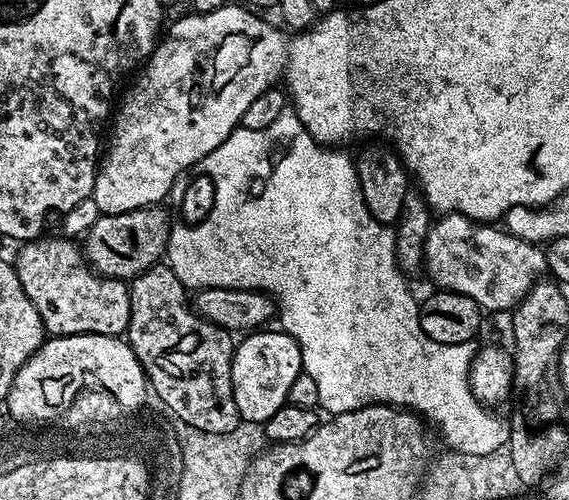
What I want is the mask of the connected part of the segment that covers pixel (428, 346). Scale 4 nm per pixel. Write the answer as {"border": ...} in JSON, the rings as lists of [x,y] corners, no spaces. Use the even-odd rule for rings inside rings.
{"border":[[[286,109],[279,118],[267,125],[267,129],[247,129],[238,126],[232,131],[215,149],[207,156],[203,164],[204,174],[215,185],[215,205],[211,213],[201,223],[192,225],[174,226],[169,232],[169,250],[167,252],[167,265],[179,277],[179,281],[187,289],[194,292],[202,291],[205,287],[226,287],[227,289],[251,289],[252,291],[264,291],[273,302],[277,304],[279,312],[279,327],[285,331],[299,345],[301,350],[301,369],[310,375],[318,386],[319,407],[322,412],[329,411],[330,416],[342,415],[348,411],[362,411],[364,407],[384,405],[396,407],[406,411],[412,411],[421,416],[422,420],[437,420],[441,411],[433,407],[433,403],[457,403],[457,419],[441,419],[437,423],[437,431],[445,438],[445,443],[453,451],[458,451],[458,456],[464,457],[467,453],[495,453],[502,450],[508,444],[510,433],[510,420],[500,419],[496,410],[483,405],[475,397],[475,393],[469,384],[469,370],[473,364],[475,347],[472,342],[460,343],[459,345],[443,345],[431,341],[427,333],[423,333],[421,324],[421,309],[418,296],[413,296],[409,288],[410,281],[407,275],[397,264],[396,237],[394,228],[388,223],[375,221],[371,217],[371,209],[367,209],[367,201],[363,201],[363,193],[359,189],[359,177],[357,165],[352,158],[344,155],[344,150],[334,149],[332,146],[317,143],[311,133],[299,121],[299,117],[292,110]]]}

